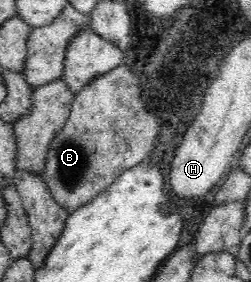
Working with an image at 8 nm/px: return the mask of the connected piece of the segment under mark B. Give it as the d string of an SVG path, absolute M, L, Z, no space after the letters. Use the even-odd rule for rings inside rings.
M122 62L73 94L67 123L50 141L43 179L57 203L74 212L125 170L146 161L160 128L161 120L142 103L138 76Z

